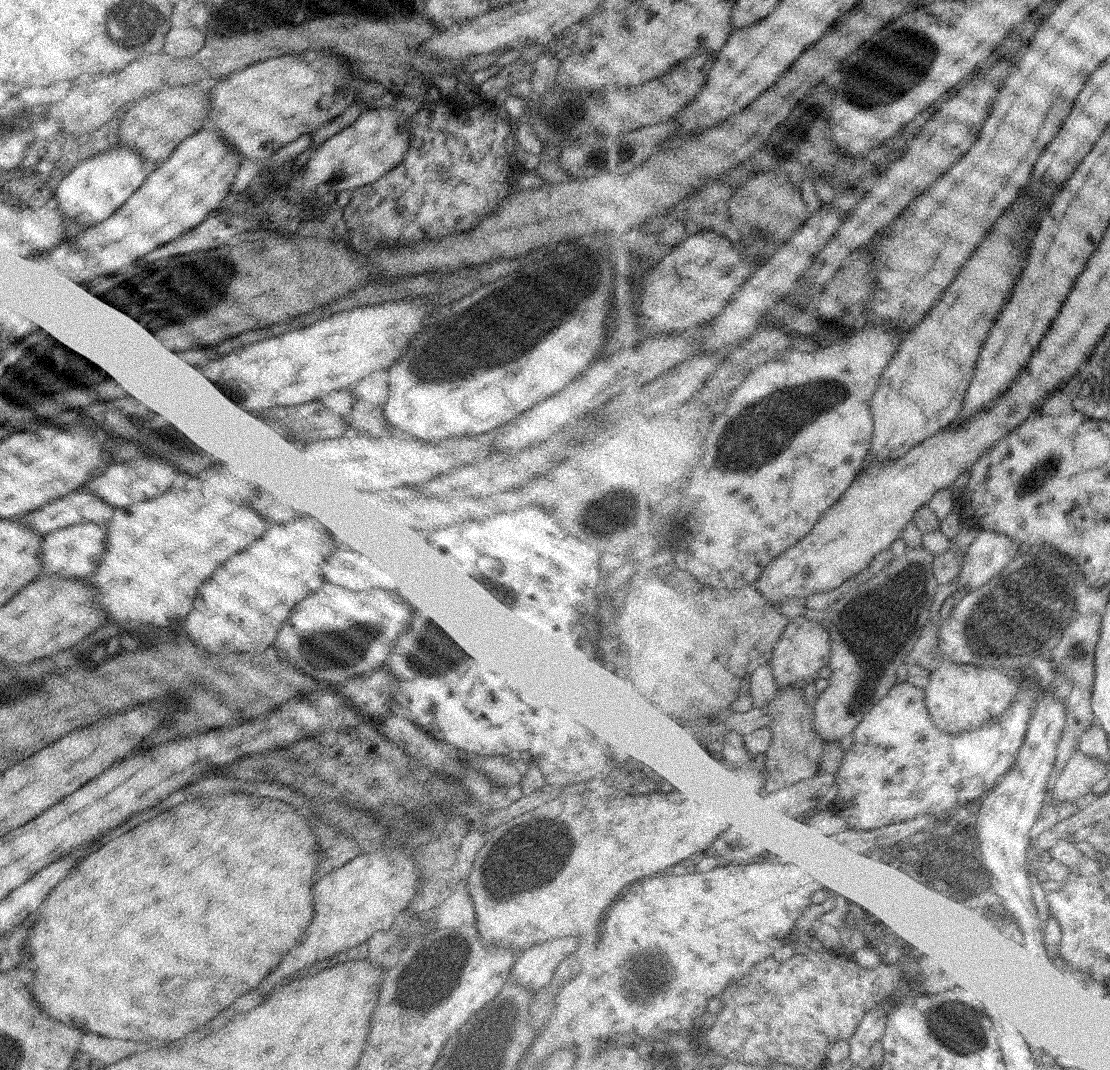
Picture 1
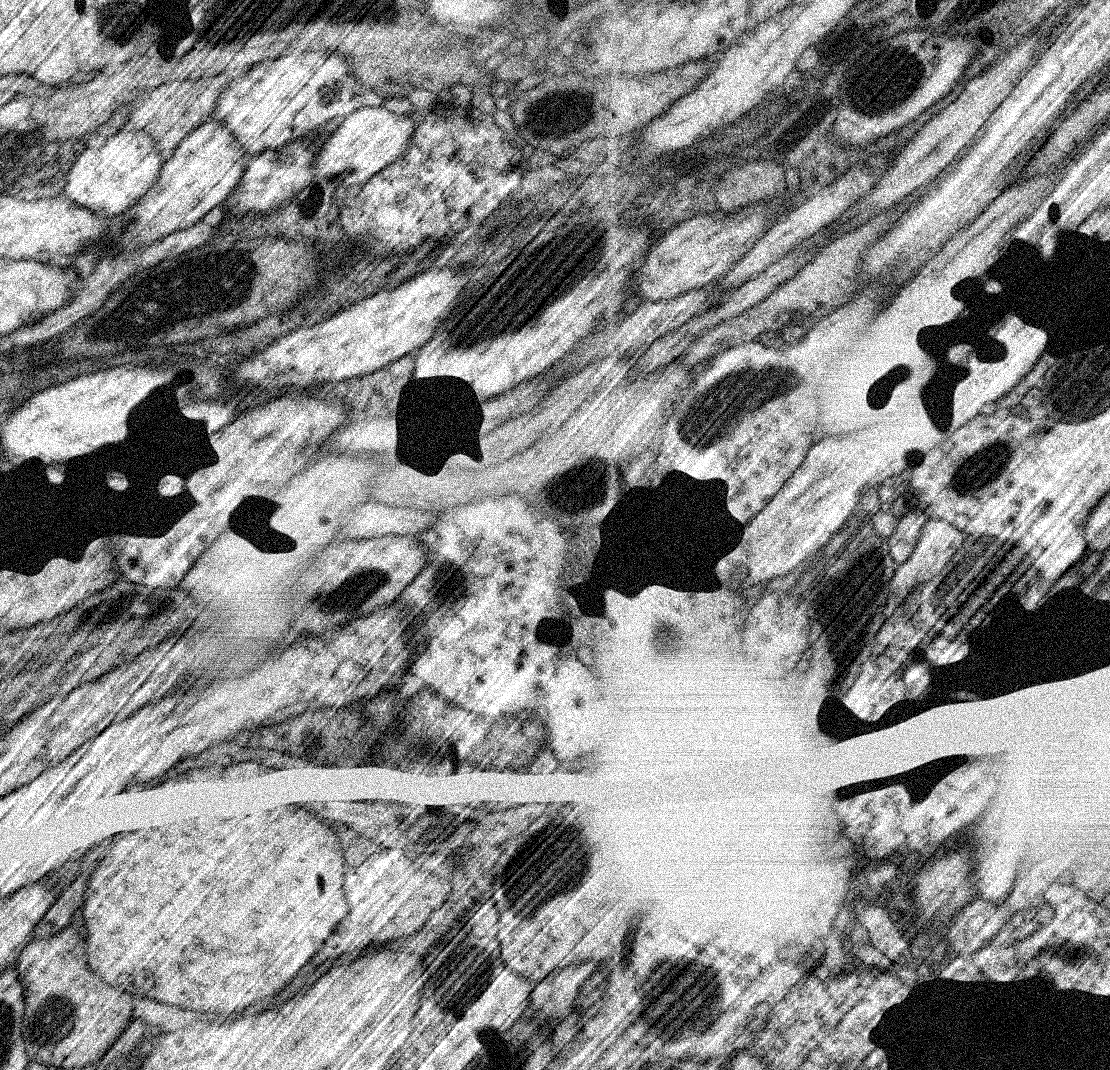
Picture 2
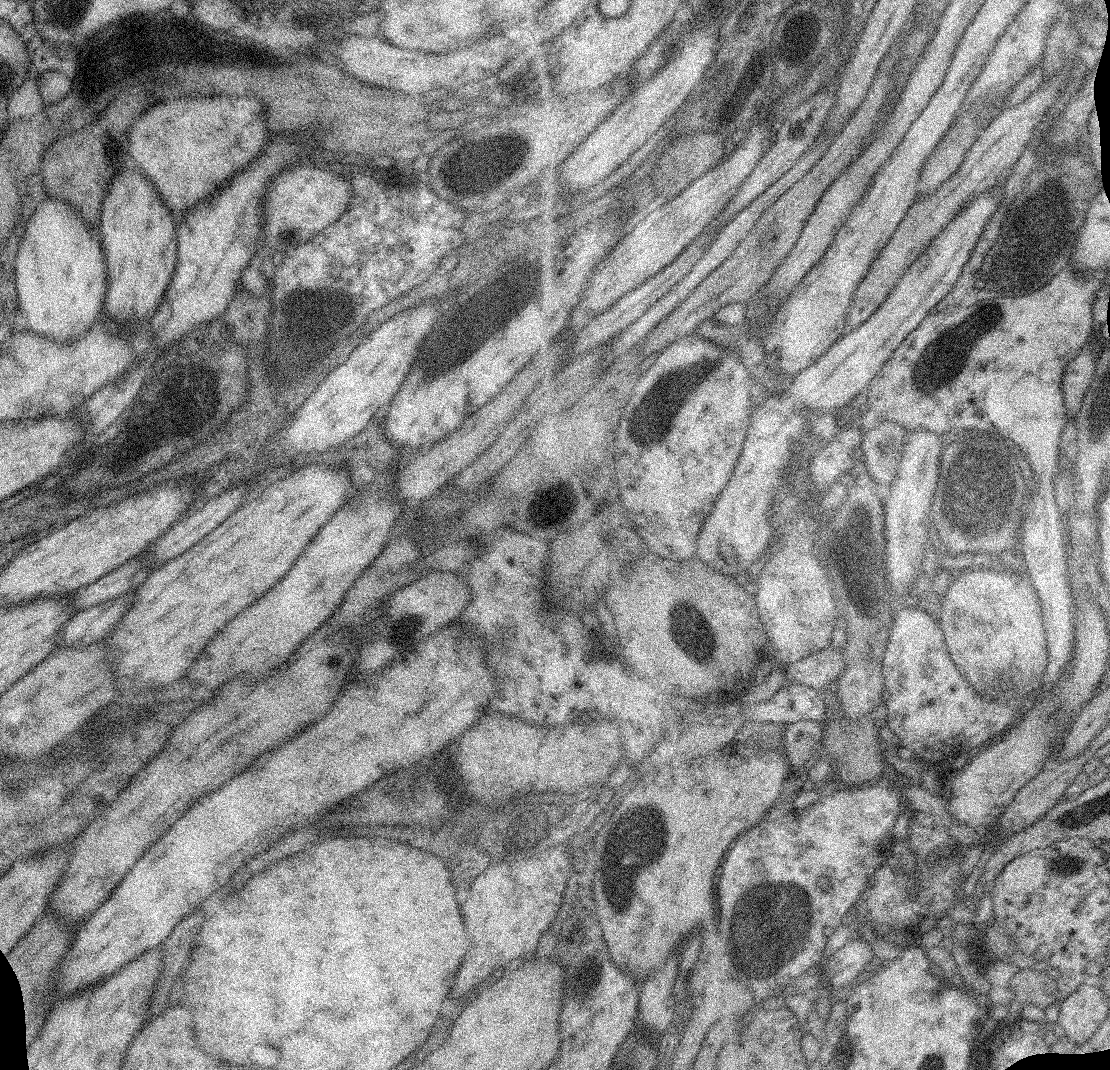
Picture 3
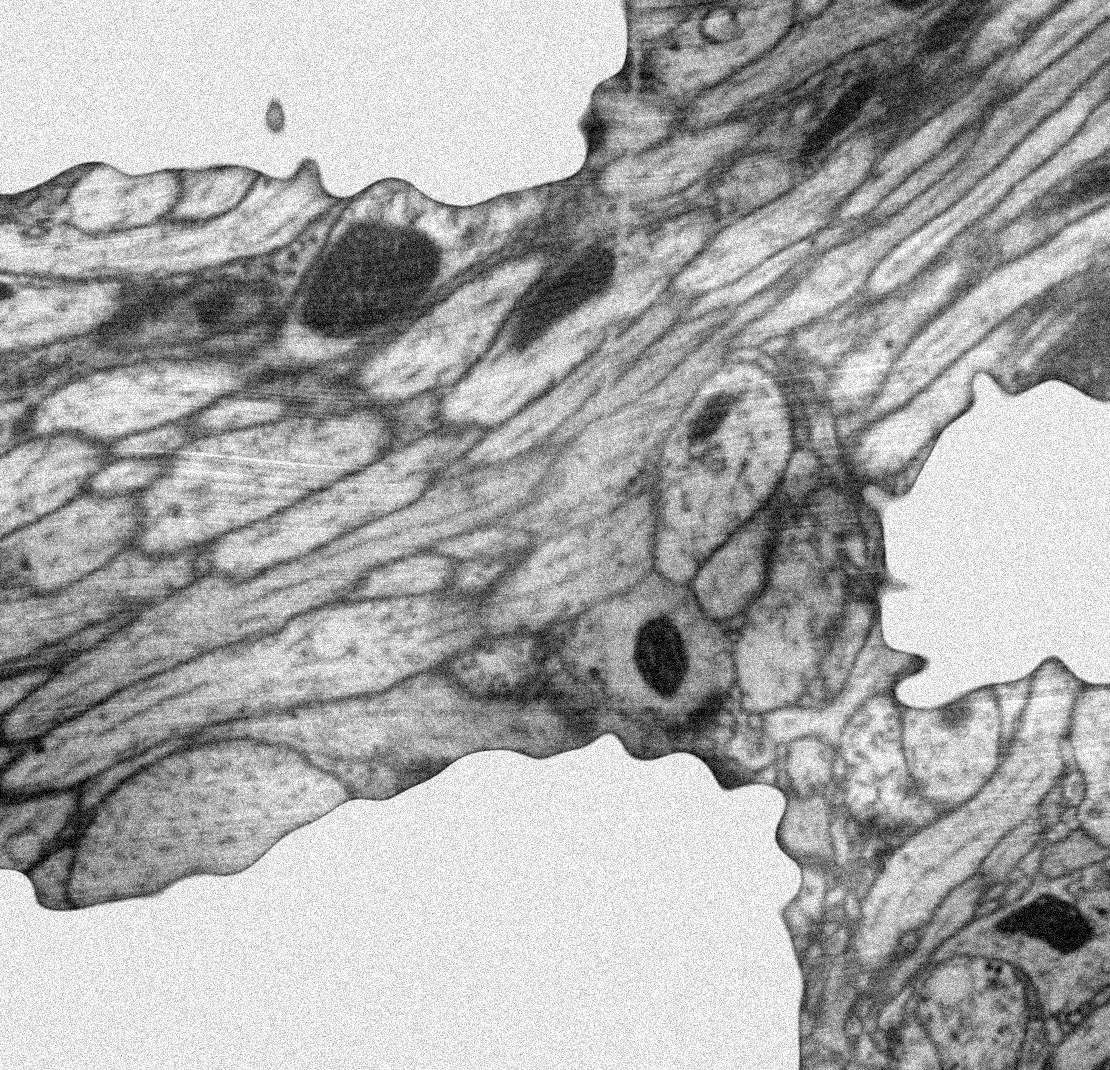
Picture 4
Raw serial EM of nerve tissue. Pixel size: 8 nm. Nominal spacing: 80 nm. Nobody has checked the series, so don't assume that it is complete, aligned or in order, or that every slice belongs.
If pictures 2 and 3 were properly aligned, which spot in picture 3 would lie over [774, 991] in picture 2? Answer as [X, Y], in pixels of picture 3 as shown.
[850, 892]

